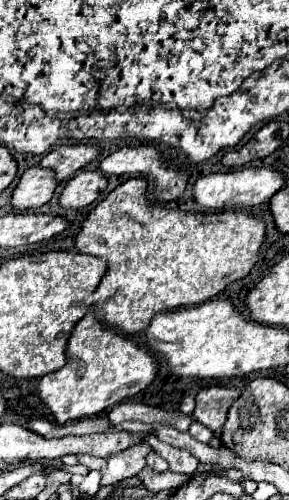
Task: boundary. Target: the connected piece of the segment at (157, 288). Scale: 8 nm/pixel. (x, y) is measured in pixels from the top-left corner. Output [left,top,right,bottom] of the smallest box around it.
[76,178,266,334]

